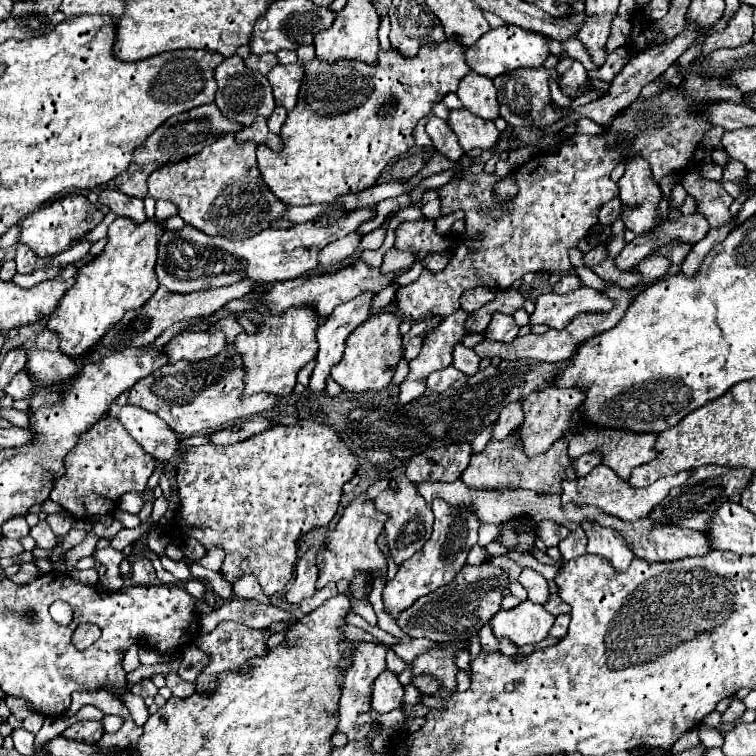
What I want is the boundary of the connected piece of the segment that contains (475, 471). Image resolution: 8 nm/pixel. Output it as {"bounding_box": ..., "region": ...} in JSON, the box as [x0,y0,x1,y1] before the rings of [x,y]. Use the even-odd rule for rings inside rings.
{"bounding_box":[461,430,573,494],"region":[[[517,430],[509,432],[507,438],[503,440],[491,440],[483,452],[471,454],[471,464],[463,472],[461,480],[469,488],[503,488],[503,486],[513,486],[513,488],[527,488],[541,492],[541,494],[561,494],[561,482],[565,479],[565,470],[573,464],[573,458],[567,456],[567,438],[557,440],[547,452],[541,452],[533,458],[525,456],[521,438]]]}

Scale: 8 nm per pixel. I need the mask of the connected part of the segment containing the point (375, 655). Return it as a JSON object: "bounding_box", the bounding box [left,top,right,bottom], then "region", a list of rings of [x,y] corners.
{"bounding_box":[339,642,391,740],"region":[[[359,642],[355,656],[353,656],[353,666],[347,670],[347,676],[343,680],[343,694],[339,702],[339,732],[347,734],[349,740],[363,740],[369,732],[371,726],[375,724],[375,714],[371,712],[371,686],[375,678],[387,668],[385,664],[385,654],[391,650],[391,646],[385,644],[373,644],[373,642]]]}

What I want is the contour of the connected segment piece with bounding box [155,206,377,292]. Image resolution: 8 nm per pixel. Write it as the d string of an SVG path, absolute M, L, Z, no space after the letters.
M363 206L349 210L333 224L307 222L295 224L291 228L271 228L247 240L205 236L205 232L193 226L183 226L181 230L165 230L159 238L155 274L159 284L165 288L173 288L173 292L199 292L201 288L217 288L221 284L233 284L233 280L241 280L241 276L249 276L259 284L273 280L291 280L317 266L317 254L321 248L339 238L345 238L363 222L369 222L375 216L375 206Z

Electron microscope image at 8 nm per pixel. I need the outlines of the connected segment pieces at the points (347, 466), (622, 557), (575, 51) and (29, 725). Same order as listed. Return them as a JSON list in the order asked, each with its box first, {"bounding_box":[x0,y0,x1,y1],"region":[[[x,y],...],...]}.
[{"bounding_box":[167,420,359,596],"region":[[[299,420],[299,424],[293,426],[271,426],[257,436],[229,446],[207,444],[199,448],[185,448],[177,468],[181,506],[175,522],[167,528],[167,536],[173,540],[195,538],[207,550],[221,546],[227,554],[221,566],[221,576],[229,582],[249,572],[257,576],[267,596],[283,592],[293,578],[297,536],[331,522],[343,494],[341,486],[355,476],[357,468],[359,458],[341,440],[339,432],[333,426],[319,424],[315,420]]]},{"bounding_box":[581,520,633,572],"region":[[[583,520],[581,528],[587,536],[587,552],[605,556],[619,572],[625,572],[625,566],[633,560],[633,552],[627,548],[623,536],[617,530],[603,528],[593,520]]]},{"bounding_box":[563,37,596,70],"region":[[[577,37],[565,40],[565,42],[563,42],[563,46],[565,46],[565,54],[563,54],[563,58],[565,58],[565,56],[569,56],[569,58],[573,58],[573,60],[580,61],[586,70],[596,69],[587,49],[581,44]]]},{"bounding_box":[23,713,44,735],"region":[[[33,713],[31,716],[23,720],[23,728],[34,735],[41,729],[44,722],[44,717],[38,713]]]}]

